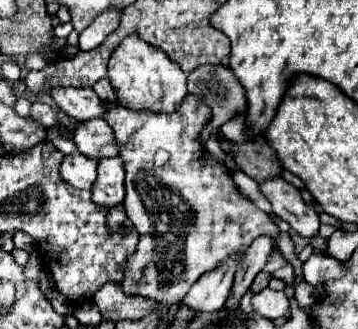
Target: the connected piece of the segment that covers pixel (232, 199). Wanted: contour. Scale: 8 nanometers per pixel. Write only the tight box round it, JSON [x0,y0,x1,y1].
[104,95,280,305]

